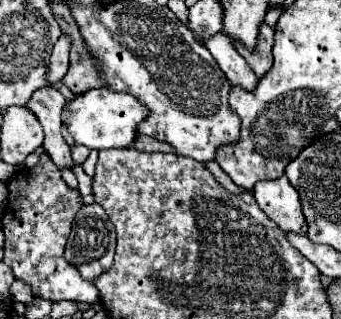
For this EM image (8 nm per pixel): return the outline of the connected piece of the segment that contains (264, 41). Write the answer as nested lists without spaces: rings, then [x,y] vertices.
[[[265,21],[259,27],[259,39],[257,39],[257,47],[253,51],[249,51],[245,45],[237,43],[237,51],[247,59],[249,67],[255,71],[257,77],[265,75],[271,69],[271,63],[273,63],[271,47],[273,47],[273,27],[269,27]]]

